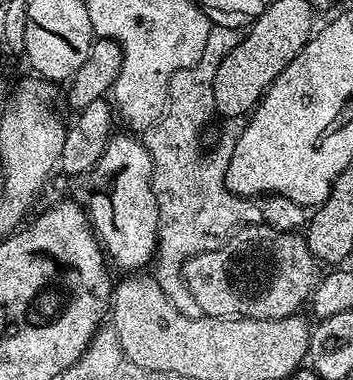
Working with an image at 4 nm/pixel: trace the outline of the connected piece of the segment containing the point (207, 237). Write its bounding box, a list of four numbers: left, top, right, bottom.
[145,25,262,317]

